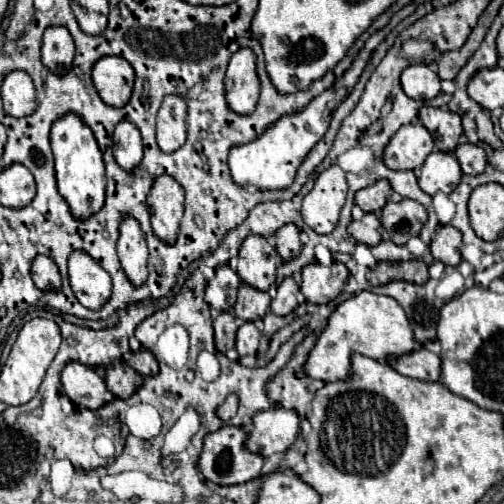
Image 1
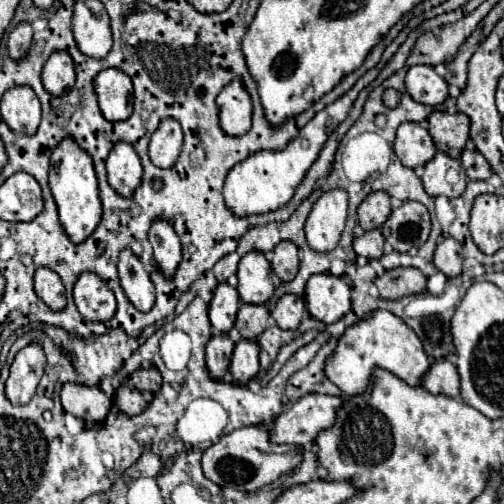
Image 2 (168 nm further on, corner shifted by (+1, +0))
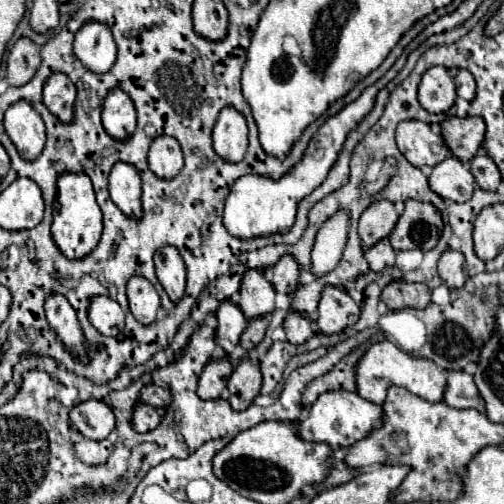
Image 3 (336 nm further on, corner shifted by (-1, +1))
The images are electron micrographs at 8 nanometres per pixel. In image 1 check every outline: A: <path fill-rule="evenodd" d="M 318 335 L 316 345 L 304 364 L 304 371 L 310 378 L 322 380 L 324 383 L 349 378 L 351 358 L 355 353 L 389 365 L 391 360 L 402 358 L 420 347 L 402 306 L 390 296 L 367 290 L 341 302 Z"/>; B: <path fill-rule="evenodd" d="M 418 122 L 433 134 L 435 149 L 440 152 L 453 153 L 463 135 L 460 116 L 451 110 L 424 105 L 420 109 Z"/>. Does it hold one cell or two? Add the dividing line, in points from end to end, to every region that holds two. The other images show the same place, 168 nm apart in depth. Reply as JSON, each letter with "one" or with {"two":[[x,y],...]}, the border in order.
{"A":"one","B":"one"}

